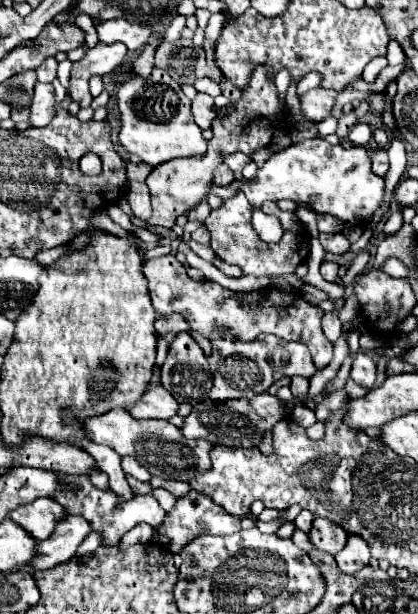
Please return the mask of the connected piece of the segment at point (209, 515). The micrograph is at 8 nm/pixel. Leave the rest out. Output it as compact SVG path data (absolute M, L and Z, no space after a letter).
M192 490L188 496L178 498L174 510L168 512L166 520L162 522L162 526L158 526L158 530L160 530L160 534L168 536L168 540L170 540L170 552L176 554L176 552L182 550L184 544L188 544L192 538L196 538L200 534L220 534L220 536L226 536L226 534L238 532L240 530L240 520L232 518L230 514L226 514L222 506L216 506L204 494Z

